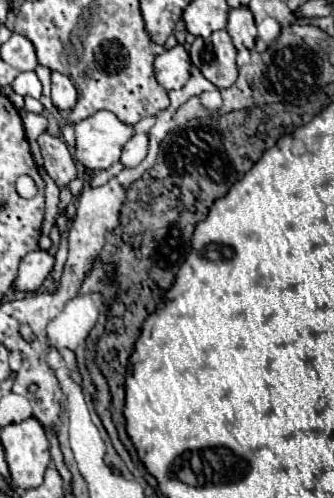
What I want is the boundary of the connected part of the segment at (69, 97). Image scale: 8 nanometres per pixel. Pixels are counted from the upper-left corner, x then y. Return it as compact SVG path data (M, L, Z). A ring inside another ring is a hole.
M52 72L52 104L60 110L70 110L76 104L76 88L68 76Z

